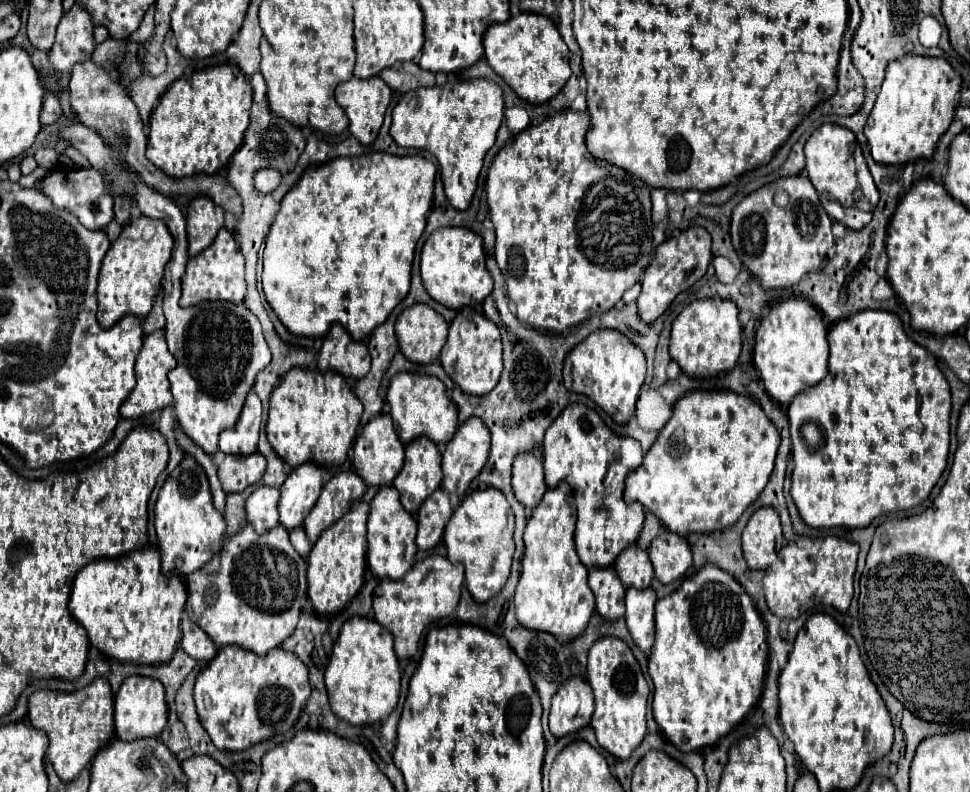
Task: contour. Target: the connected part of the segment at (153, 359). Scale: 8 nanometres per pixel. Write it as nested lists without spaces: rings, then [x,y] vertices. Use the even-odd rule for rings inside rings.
[[[155,330],[153,334],[145,336],[143,348],[141,348],[141,352],[137,356],[137,362],[135,362],[137,386],[129,394],[129,398],[121,404],[121,418],[135,418],[135,416],[141,416],[141,414],[147,414],[147,412],[155,412],[155,410],[161,410],[161,408],[169,406],[173,402],[173,396],[171,396],[167,372],[173,370],[175,366],[177,366],[177,362],[175,362],[175,358],[171,356],[171,352],[167,348],[165,332],[163,330]]]

